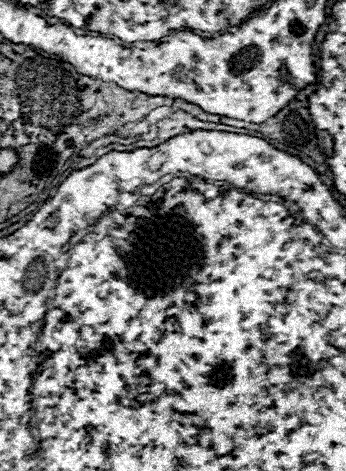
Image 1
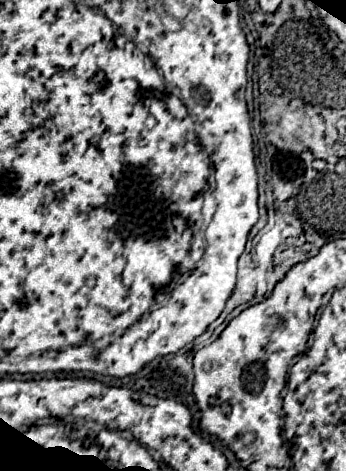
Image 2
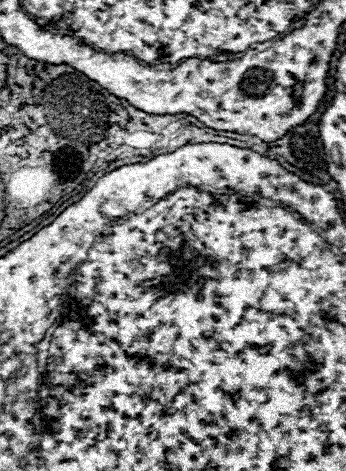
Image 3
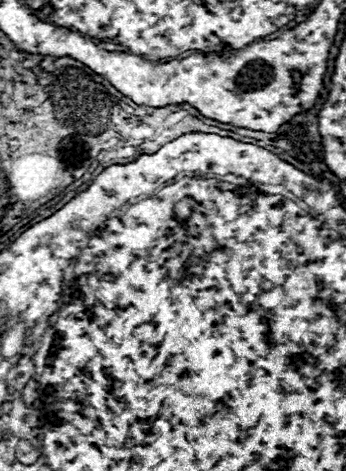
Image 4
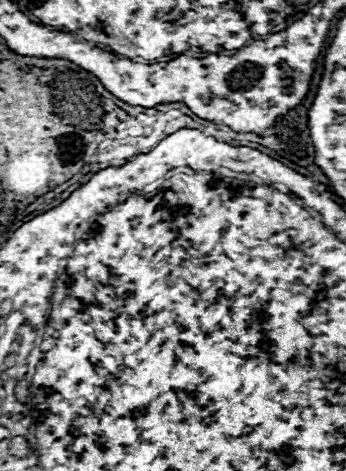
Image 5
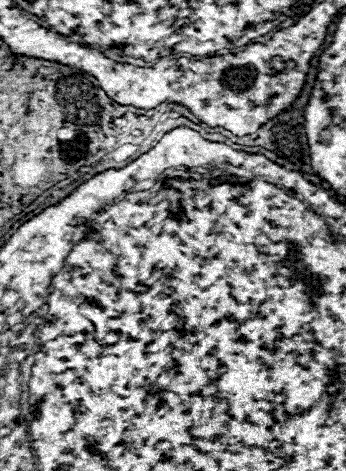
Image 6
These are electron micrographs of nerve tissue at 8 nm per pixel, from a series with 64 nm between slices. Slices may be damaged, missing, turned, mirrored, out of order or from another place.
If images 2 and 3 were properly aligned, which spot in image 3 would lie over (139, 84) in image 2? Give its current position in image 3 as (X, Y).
(77, 337)

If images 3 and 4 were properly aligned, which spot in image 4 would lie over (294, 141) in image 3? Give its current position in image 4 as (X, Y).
(297, 132)

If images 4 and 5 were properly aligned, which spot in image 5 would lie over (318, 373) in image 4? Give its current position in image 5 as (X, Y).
(313, 372)

